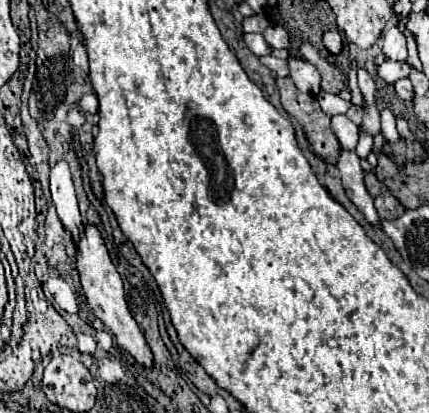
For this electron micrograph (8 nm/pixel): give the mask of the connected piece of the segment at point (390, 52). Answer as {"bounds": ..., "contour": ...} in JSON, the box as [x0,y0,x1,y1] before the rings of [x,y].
{"bounds":[382,26,408,61],"contour":[[[396,26],[384,35],[382,53],[388,61],[406,61],[408,57],[406,38]]]}

